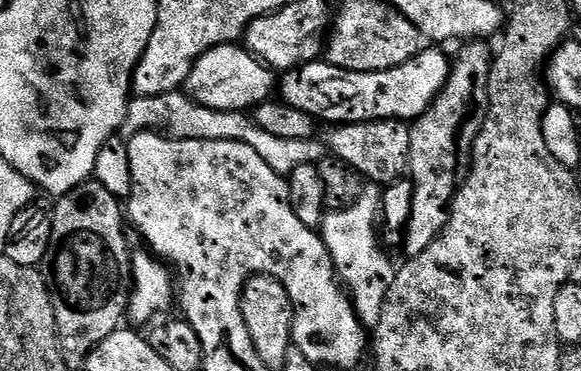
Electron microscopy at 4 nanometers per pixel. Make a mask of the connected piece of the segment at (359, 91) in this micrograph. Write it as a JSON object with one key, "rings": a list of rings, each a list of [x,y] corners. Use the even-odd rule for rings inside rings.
{"rings":[[[423,48],[416,56],[412,56],[404,64],[396,68],[388,68],[380,72],[352,72],[348,68],[336,68],[325,60],[306,62],[297,66],[295,70],[287,70],[280,78],[281,101],[308,113],[319,123],[325,124],[349,124],[352,122],[379,122],[380,120],[392,120],[413,123],[436,100],[438,94],[444,88],[444,84],[450,75],[451,59],[445,58],[438,48]]]}

